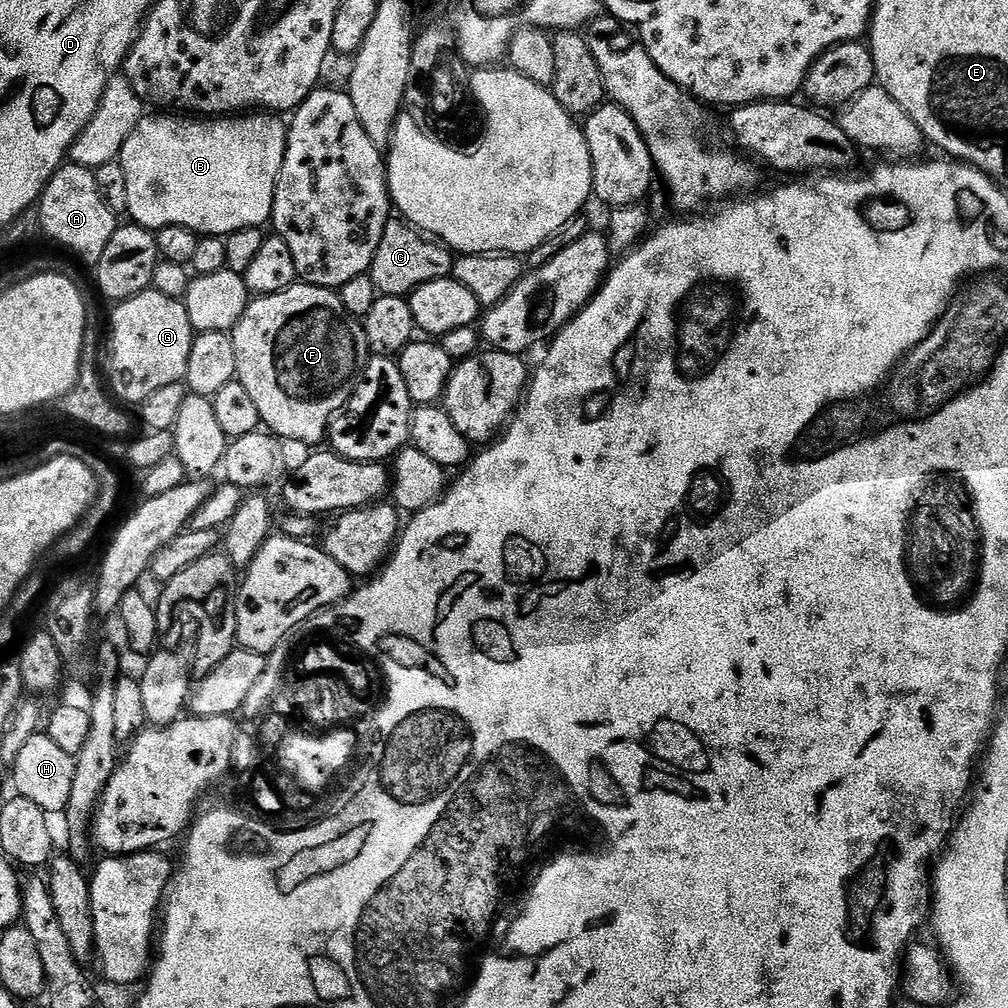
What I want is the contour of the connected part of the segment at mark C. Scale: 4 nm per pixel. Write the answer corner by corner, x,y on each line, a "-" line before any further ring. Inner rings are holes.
392,218
384,227
382,242
378,242
370,275
379,295
407,298
415,288
426,282
451,277
453,259
453,253
439,240
421,234
403,219

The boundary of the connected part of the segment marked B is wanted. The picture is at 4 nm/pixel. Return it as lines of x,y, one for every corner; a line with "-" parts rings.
232,114
227,118
196,118
200,120
183,120
180,116
145,115
138,122
134,134
126,138
119,154
122,170
126,170
126,198
128,199
127,215
131,223
138,224
149,230
159,230
166,226
182,226
200,236
219,236
226,238
231,232
243,228
258,228
267,225
272,218
272,207
276,197
276,183
282,170
282,162
288,145
288,130
283,120
276,114

